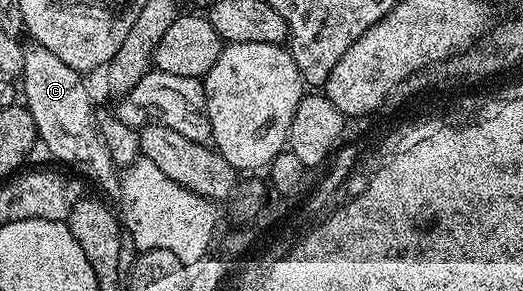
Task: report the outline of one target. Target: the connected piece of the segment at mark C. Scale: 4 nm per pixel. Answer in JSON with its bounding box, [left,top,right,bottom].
[22,47,118,190]

